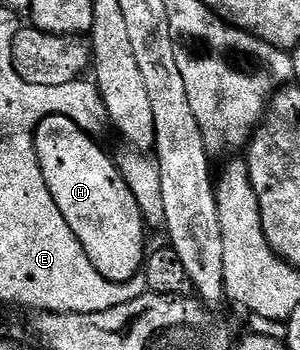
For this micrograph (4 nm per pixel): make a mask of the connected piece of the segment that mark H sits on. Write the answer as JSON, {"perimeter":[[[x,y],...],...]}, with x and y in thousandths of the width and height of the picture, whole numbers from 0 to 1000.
{"perimeter":[[[167,331],[123,363],[120,386],[123,463],[137,474],[163,549],[190,580],[207,620],[220,623],[227,649],[257,671],[257,689],[273,691],[273,714],[287,714],[303,774],[340,800],[380,806],[390,817],[413,817],[423,800],[440,800],[470,786],[487,740],[480,709],[480,651],[487,631],[457,551],[420,531],[387,460],[357,446],[330,423],[323,403],[303,386],[263,369],[233,337],[213,331]]]}

